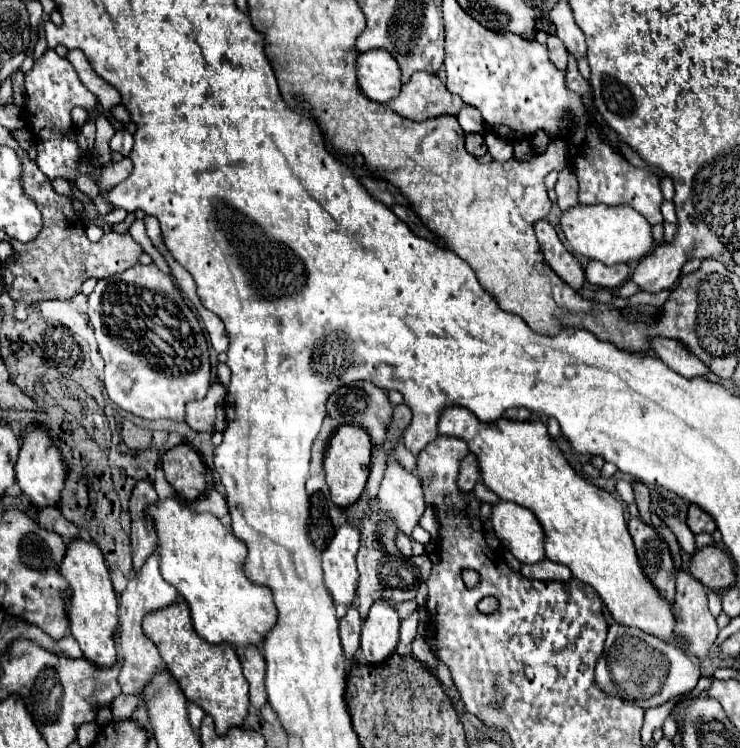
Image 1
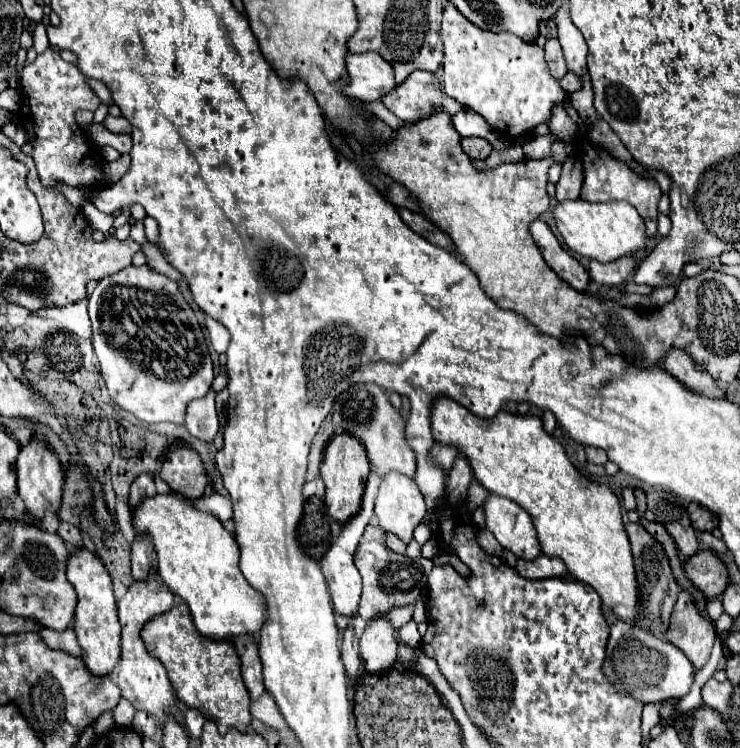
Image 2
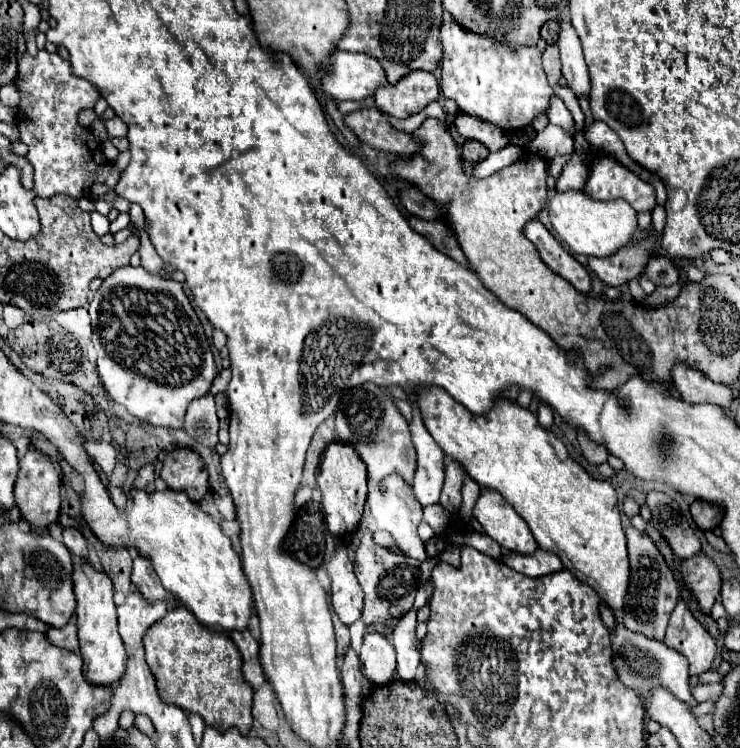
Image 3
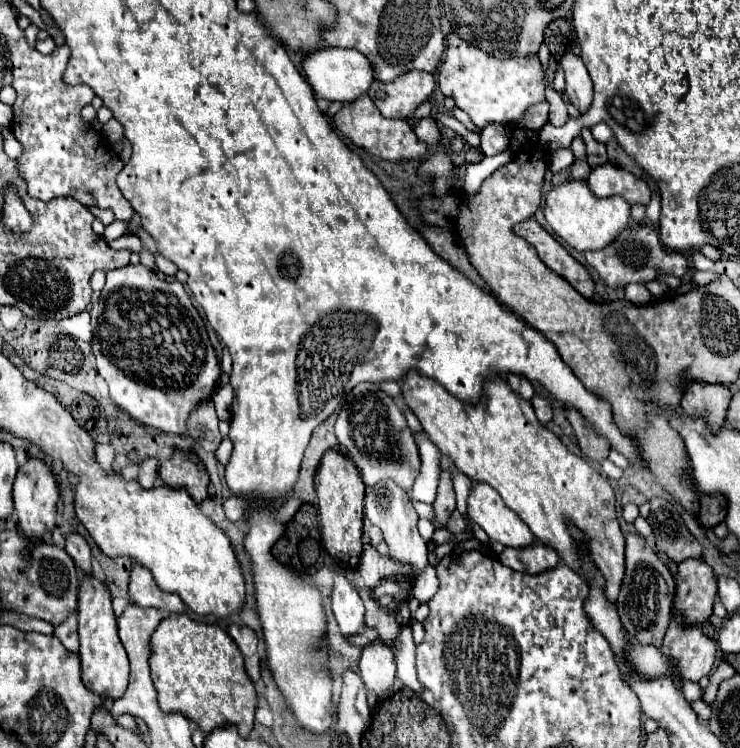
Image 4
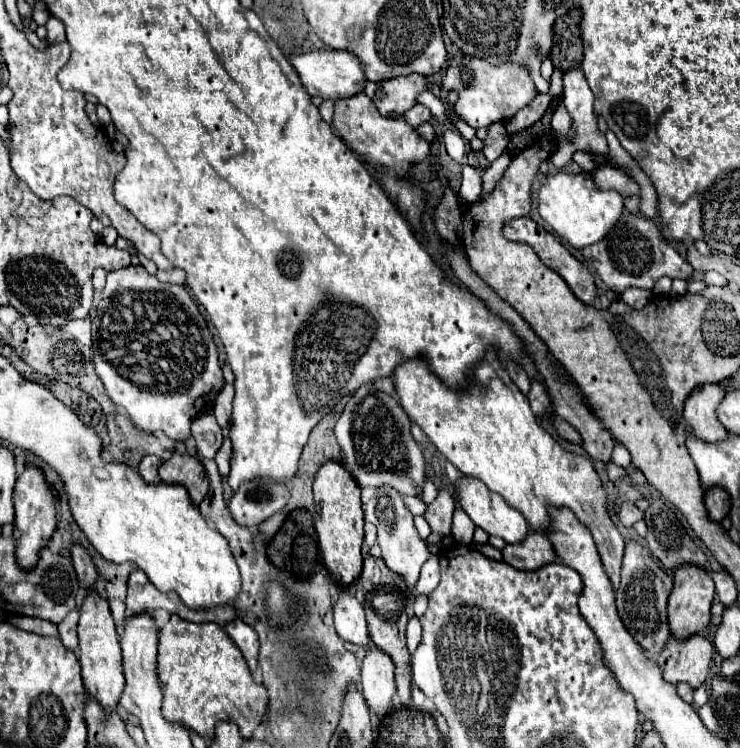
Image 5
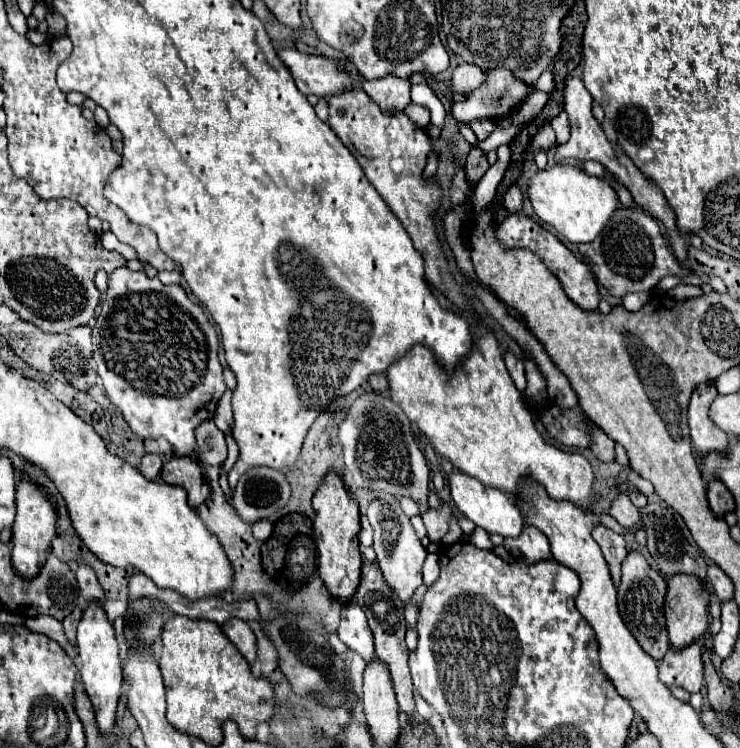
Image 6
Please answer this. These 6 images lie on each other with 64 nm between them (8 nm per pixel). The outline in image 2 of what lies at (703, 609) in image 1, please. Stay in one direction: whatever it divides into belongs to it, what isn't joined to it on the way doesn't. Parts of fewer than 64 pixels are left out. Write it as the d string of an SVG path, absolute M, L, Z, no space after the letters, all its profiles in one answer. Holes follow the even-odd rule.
M680 590L678 594L670 626L666 630L666 640L680 648L698 670L710 658L716 640L716 628L714 622L698 610L690 590Z

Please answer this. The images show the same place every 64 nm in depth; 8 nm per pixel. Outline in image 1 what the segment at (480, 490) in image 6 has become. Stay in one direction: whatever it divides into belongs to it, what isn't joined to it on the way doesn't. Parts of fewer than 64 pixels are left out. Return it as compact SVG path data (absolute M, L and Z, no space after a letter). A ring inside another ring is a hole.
M500 502L492 508L492 524L502 546L522 564L536 564L546 558L544 530L528 508Z

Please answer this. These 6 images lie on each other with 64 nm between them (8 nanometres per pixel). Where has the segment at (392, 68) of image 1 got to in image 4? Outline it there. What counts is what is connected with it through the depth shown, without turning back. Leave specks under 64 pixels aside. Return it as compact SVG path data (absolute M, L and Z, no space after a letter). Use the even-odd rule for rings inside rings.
M344 48L318 50L302 60L302 68L306 72L306 80L312 86L312 90L320 98L326 98L326 100L354 102L360 96L368 94L370 84L376 80L376 72L374 72L370 60L356 50L344 50Z

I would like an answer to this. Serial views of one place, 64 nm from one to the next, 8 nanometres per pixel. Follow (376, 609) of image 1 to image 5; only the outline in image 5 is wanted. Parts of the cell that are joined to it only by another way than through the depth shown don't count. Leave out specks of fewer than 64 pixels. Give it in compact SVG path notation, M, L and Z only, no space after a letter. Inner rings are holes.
M380 648L366 650L362 660L362 692L378 720L382 720L394 708L394 662Z

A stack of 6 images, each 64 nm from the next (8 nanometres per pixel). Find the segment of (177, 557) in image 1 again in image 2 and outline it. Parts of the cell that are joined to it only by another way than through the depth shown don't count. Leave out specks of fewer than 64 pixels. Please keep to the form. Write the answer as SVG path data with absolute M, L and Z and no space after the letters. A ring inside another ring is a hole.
M156 494L136 506L134 528L136 532L150 534L154 540L158 574L164 578L166 586L188 604L192 620L202 636L232 640L242 634L254 636L260 632L268 616L268 604L242 576L238 568L240 546L216 516L196 510L178 494Z

